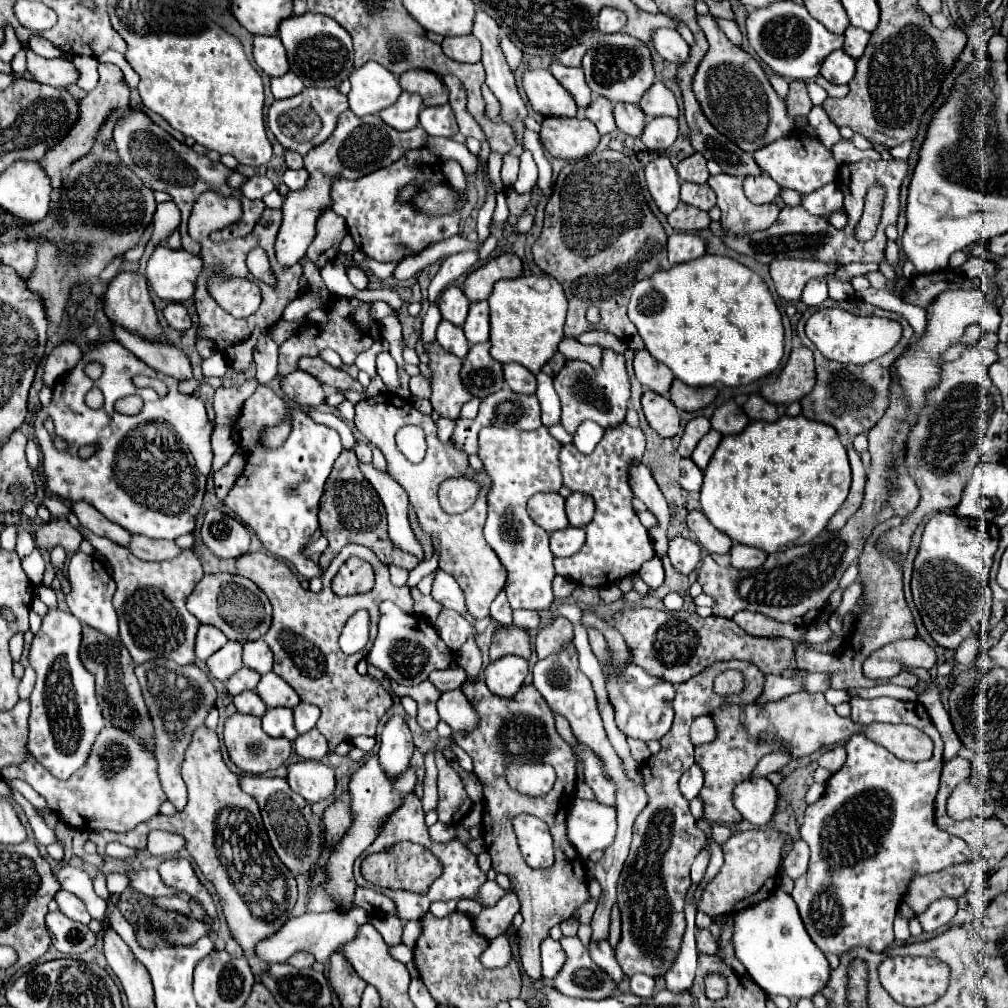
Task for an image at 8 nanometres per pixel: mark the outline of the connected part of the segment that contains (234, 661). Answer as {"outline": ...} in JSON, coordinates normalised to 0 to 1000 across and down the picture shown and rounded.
{"outline":[[[226,637],[220,641],[214,649],[210,649],[204,655],[204,661],[212,673],[218,677],[224,677],[230,669],[234,669],[242,659],[240,659],[240,639],[236,637]]]}

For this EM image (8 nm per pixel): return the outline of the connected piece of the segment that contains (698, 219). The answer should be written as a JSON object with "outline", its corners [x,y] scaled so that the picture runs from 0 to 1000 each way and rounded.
{"outline":[[[673,202],[673,206],[667,212],[663,212],[663,222],[673,230],[688,230],[688,228],[702,226],[704,214],[702,210],[692,208],[688,204]]]}

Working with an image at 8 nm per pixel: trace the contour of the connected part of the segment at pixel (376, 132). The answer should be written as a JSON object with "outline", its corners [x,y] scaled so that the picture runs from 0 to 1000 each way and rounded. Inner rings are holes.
{"outline":[[[343,109],[337,115],[337,121],[325,137],[325,141],[310,147],[306,155],[302,155],[302,169],[306,171],[306,181],[300,188],[286,190],[280,202],[282,218],[280,226],[274,238],[274,254],[282,264],[294,262],[310,242],[313,234],[313,218],[315,214],[329,204],[327,196],[327,187],[331,177],[343,177],[343,179],[353,179],[359,177],[371,169],[383,167],[385,163],[397,159],[405,149],[419,147],[421,143],[421,129],[417,125],[405,129],[405,131],[393,131],[385,123],[381,123],[375,115],[359,115],[355,117],[347,109]]]}

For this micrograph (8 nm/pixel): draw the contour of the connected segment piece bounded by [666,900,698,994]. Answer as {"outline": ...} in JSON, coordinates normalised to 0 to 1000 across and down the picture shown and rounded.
{"outline":[[[687,893],[681,895],[681,927],[679,927],[679,935],[675,940],[675,946],[671,950],[671,958],[667,958],[667,962],[661,966],[661,980],[665,984],[677,986],[687,978],[688,966],[690,966],[690,950],[692,950],[692,942],[690,942],[690,933],[688,933],[688,909],[690,909],[690,899]]]}

